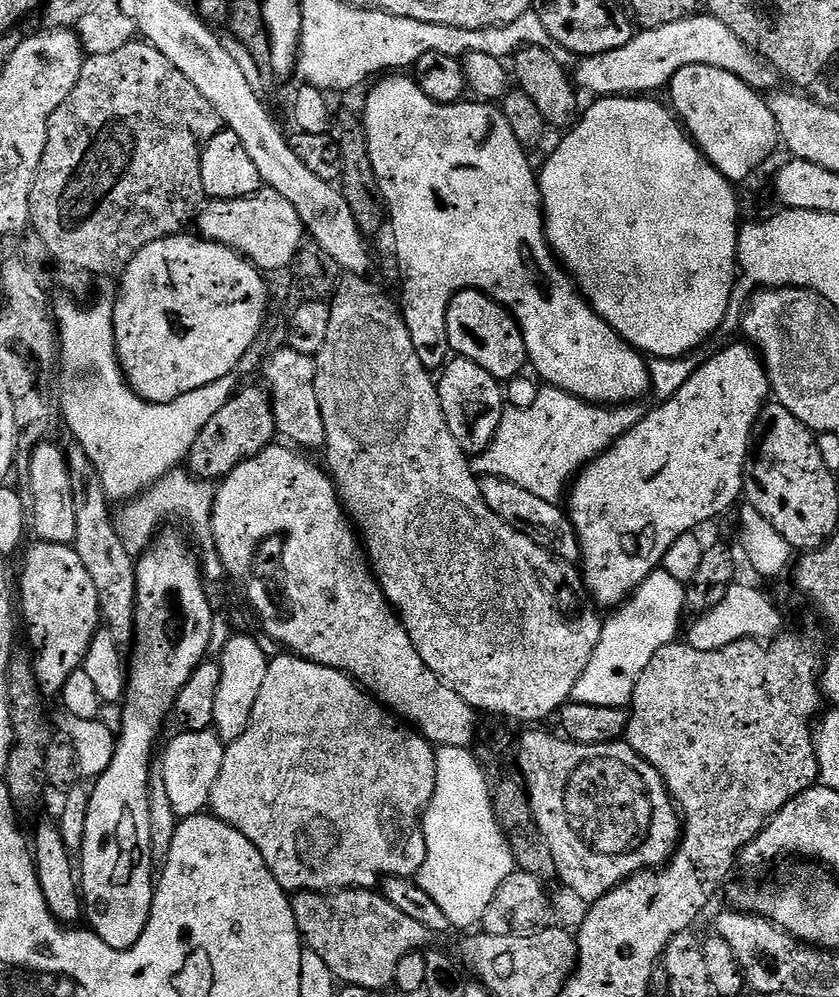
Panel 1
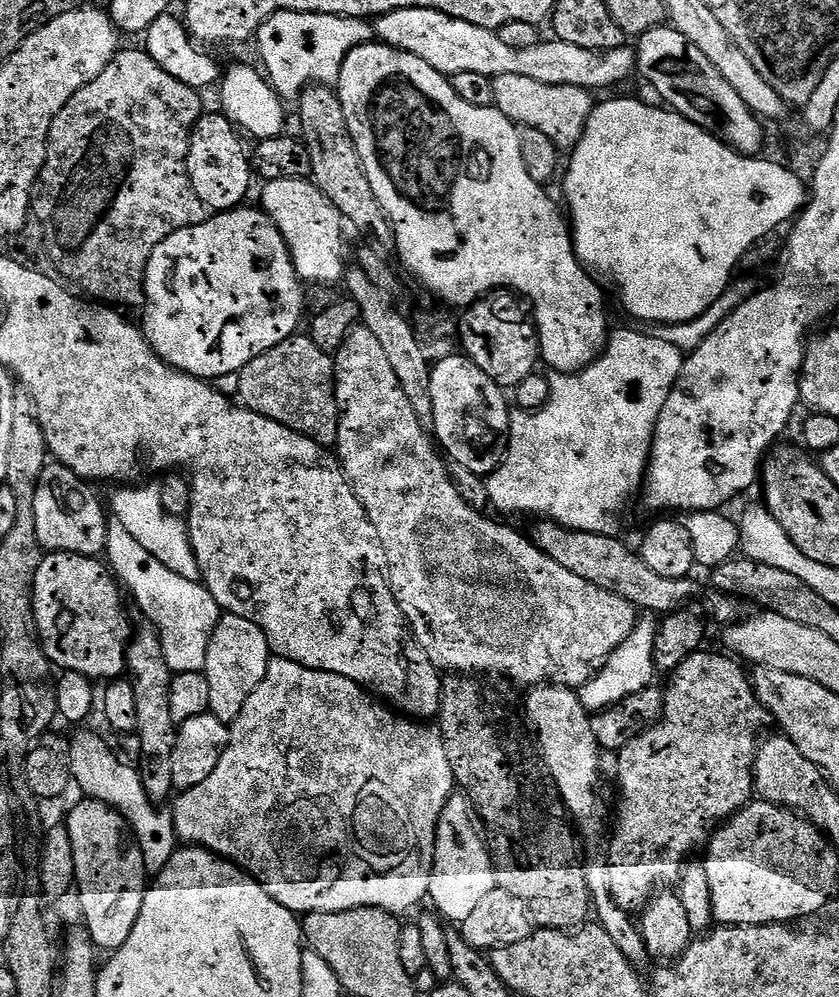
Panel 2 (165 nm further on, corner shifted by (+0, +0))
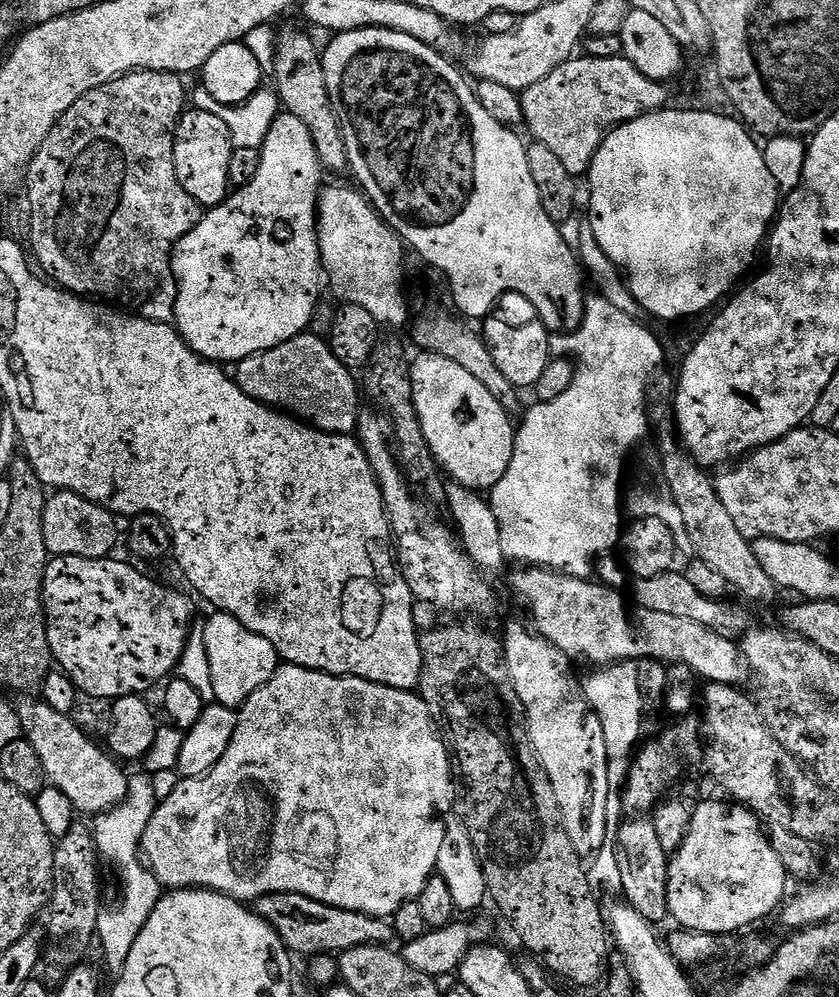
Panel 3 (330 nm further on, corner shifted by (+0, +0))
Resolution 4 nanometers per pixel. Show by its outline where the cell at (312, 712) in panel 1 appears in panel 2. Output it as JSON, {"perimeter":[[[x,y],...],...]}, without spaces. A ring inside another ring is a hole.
{"perimeter":[[[272,658],[268,661],[266,678],[258,682],[258,690],[250,694],[246,706],[242,706],[242,714],[238,714],[238,718],[230,725],[228,745],[218,766],[214,766],[214,774],[210,774],[210,778],[206,778],[202,786],[183,789],[175,797],[176,805],[171,805],[170,811],[176,834],[185,845],[205,848],[207,852],[237,864],[243,872],[247,872],[262,885],[266,894],[274,898],[274,902],[282,902],[286,910],[307,914],[381,908],[393,914],[401,914],[400,912],[408,912],[411,908],[419,909],[419,904],[428,900],[438,822],[446,802],[453,794],[450,758],[446,758],[446,746],[439,727],[417,722],[393,710],[350,678],[307,668],[298,662]]]}

